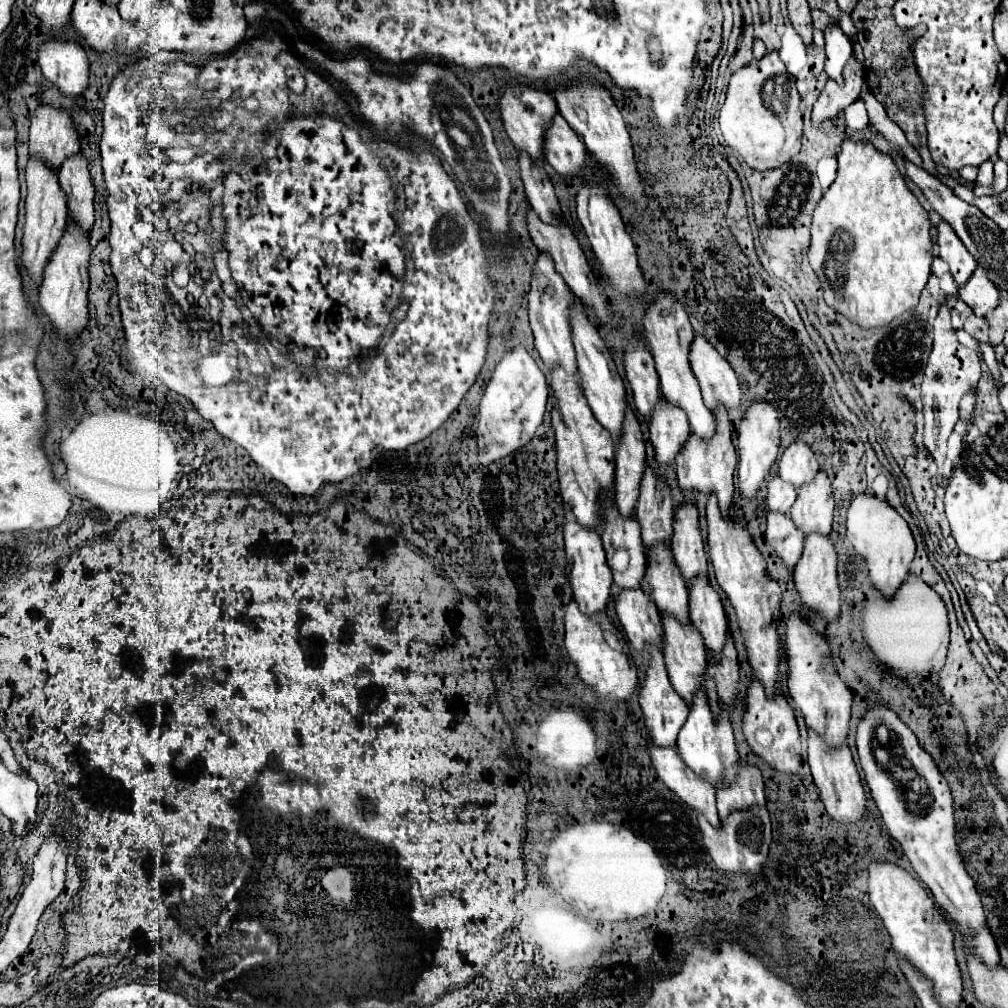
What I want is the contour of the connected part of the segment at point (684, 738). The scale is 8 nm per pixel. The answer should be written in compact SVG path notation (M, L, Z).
M696 693L696 697L692 699L692 705L690 705L690 713L688 713L688 719L686 723L682 725L680 733L678 733L678 751L684 759L684 763L688 767L692 767L696 773L700 773L708 783L716 785L718 781L732 781L734 775L736 775L736 763L738 763L738 751L736 751L736 745L734 745L734 735L732 735L732 727L730 727L730 715L726 709L720 709L720 715L716 717L708 705L708 699L706 695L702 693Z

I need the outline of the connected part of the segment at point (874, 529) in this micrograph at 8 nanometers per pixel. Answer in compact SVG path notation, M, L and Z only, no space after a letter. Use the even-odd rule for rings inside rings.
M860 493L852 499L852 503L848 507L846 535L852 541L856 553L866 559L874 587L890 597L900 587L900 583L906 579L908 565L916 553L914 537L912 537L908 523L898 515L898 511L894 507L890 507L890 503L886 499L880 499L876 495L868 495L868 493Z

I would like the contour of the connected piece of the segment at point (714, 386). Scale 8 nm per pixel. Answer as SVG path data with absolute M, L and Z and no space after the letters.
M694 333L692 339L690 365L694 377L700 383L704 403L710 411L714 411L718 403L726 405L726 409L740 407L740 385L736 373L716 351L716 347L700 333Z

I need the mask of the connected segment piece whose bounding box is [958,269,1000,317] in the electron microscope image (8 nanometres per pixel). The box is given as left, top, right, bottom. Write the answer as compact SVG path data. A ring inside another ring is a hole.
M976 269L964 289L960 287L958 295L966 305L972 307L978 317L984 317L1000 303L1000 291L996 289L996 285L992 285L992 281L988 281L984 269Z

